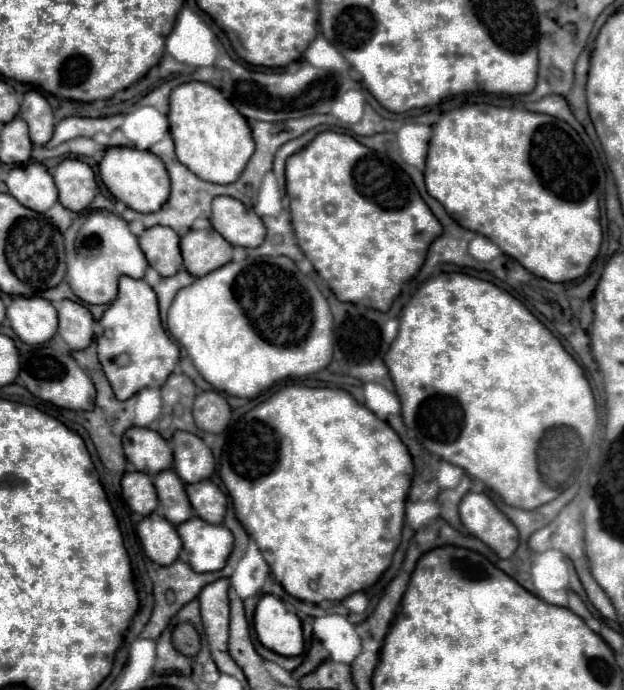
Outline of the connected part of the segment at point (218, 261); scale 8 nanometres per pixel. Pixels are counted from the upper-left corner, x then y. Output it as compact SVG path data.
M214 228L190 230L182 236L180 248L184 266L192 276L206 276L232 260L232 244L228 244Z

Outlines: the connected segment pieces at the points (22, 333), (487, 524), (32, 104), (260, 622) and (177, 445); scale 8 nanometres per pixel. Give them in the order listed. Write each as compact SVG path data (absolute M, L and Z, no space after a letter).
M16 296L6 308L6 316L18 338L32 346L48 342L58 328L56 308L40 296Z
M468 492L462 498L460 520L472 536L488 544L500 558L510 558L518 548L518 528L484 492Z
M30 90L24 94L22 108L20 108L18 116L28 122L30 140L34 144L44 146L52 138L54 124L56 124L54 114L52 114L52 106L38 90Z
M272 594L260 598L254 614L254 628L260 642L276 654L298 656L304 650L300 618L286 610L282 600Z
M174 432L170 446L174 448L174 470L186 482L206 480L214 472L212 450L190 432Z

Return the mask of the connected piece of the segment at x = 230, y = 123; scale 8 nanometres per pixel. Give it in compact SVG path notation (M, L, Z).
M186 82L176 86L170 96L168 120L176 156L184 166L206 182L232 184L238 180L254 152L254 140L248 120L236 112L218 88L206 82Z

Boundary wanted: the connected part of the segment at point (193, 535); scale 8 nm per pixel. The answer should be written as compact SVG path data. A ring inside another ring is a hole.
M190 518L178 526L178 534L188 552L188 564L192 570L218 572L224 568L234 544L234 536L226 526L214 526L200 518Z

